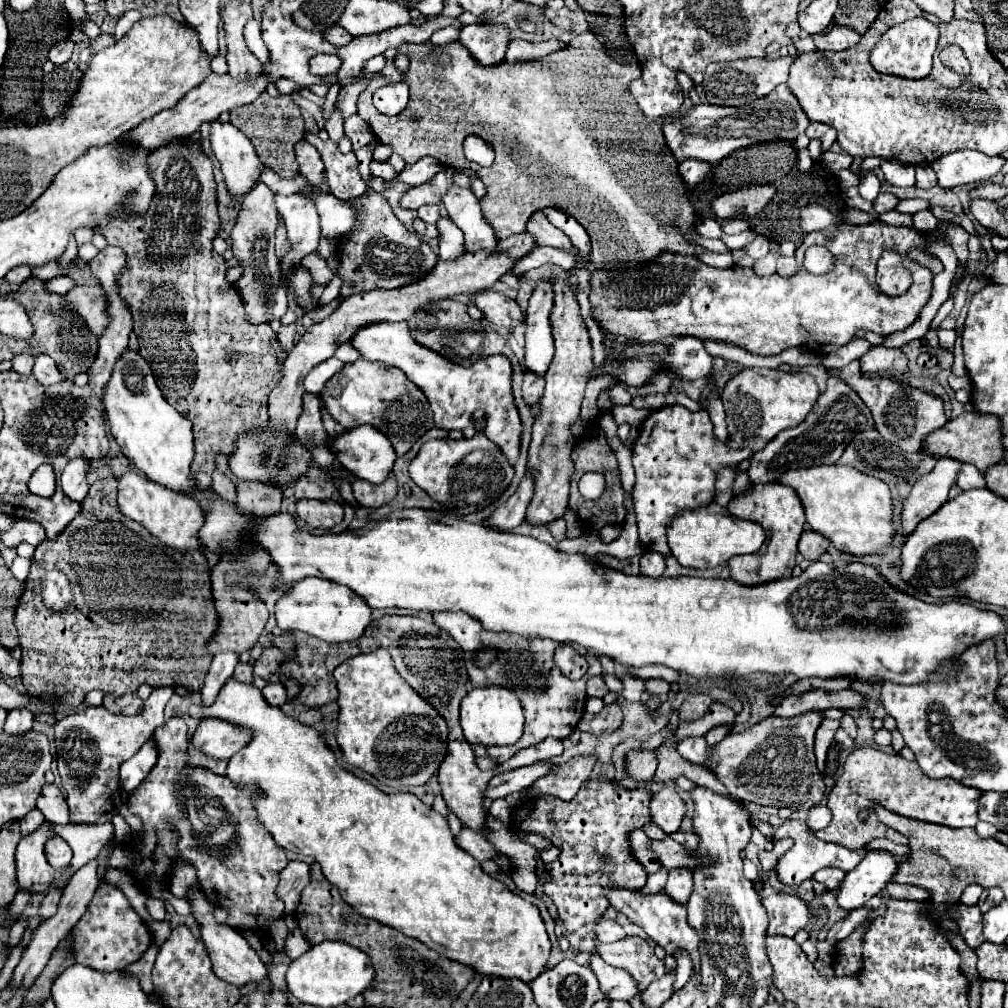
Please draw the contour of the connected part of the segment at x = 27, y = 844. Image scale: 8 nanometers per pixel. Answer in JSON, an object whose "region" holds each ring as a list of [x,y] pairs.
{"region":[[[43,824],[37,832],[21,838],[15,850],[15,864],[17,864],[17,882],[19,890],[41,894],[47,892],[55,880],[55,870],[49,866],[43,846],[47,838],[55,834]]]}

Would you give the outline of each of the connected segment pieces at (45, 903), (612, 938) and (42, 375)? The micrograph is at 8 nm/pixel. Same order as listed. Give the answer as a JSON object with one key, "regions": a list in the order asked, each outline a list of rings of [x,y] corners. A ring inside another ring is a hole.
{"regions":[[[[51,888],[51,890],[45,894],[45,898],[43,898],[43,900],[41,900],[41,904],[39,904],[39,918],[41,918],[41,920],[51,918],[51,916],[55,914],[61,894],[63,894],[63,892],[61,892],[61,890],[57,890],[57,888]]],[[[599,920],[595,924],[593,932],[595,932],[595,938],[599,942],[617,942],[617,940],[625,938],[625,930],[615,920]]],[[[39,354],[35,356],[35,366],[33,366],[33,374],[41,384],[57,384],[63,380],[63,374],[59,372],[59,368],[55,366],[55,360],[49,358],[47,354]]]]}

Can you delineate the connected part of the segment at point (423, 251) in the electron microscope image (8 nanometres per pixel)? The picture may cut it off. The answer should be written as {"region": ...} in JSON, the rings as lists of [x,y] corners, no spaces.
{"region":[[[367,192],[365,196],[347,200],[355,206],[357,228],[351,234],[339,238],[339,278],[341,278],[341,298],[353,294],[375,290],[375,288],[399,288],[421,280],[437,262],[433,250],[409,228],[405,228],[391,212],[383,194]]]}

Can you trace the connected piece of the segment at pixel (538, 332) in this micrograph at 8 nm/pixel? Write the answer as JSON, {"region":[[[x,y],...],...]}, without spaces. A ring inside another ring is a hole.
{"region":[[[545,280],[537,284],[527,308],[525,320],[525,368],[543,376],[553,358],[553,338],[549,312],[553,308],[553,290]]]}

